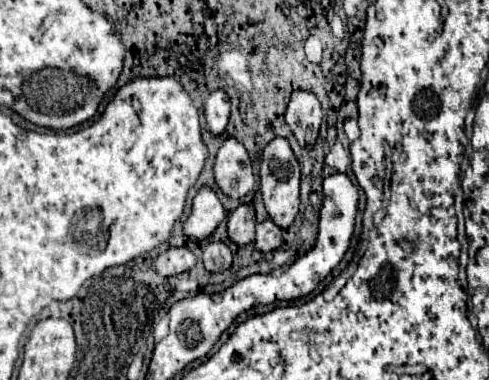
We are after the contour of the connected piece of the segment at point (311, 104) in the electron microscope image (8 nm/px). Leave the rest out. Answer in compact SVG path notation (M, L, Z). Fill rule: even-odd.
M294 90L286 108L286 124L300 146L312 146L318 138L322 108L316 94L308 90Z

